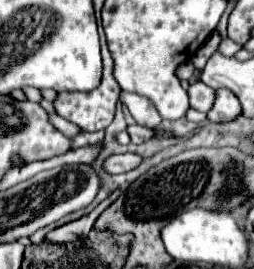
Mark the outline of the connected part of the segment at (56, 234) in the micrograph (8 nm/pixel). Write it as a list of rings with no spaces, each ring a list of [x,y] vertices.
[[[118,191],[110,193],[108,199],[104,199],[100,205],[96,205],[88,215],[84,215],[84,217],[80,217],[80,219],[76,219],[76,221],[70,221],[70,223],[66,223],[66,225],[60,225],[60,227],[52,229],[46,239],[48,239],[48,241],[54,241],[54,243],[66,243],[66,241],[76,241],[76,239],[80,239],[80,237],[86,237],[86,235],[92,231],[98,215],[100,215],[116,197],[118,197]]]

